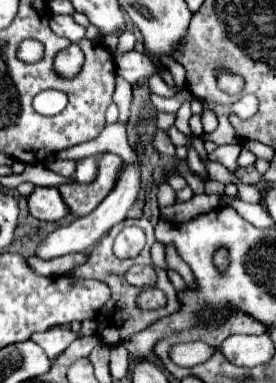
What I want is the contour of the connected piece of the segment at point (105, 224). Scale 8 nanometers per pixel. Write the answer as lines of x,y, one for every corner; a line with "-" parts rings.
125,164
119,178
117,178
117,184
115,184
113,192
91,214
81,216
81,218
73,220
71,224
61,226
61,228
53,230
49,236
45,236
37,246
37,256
49,260
49,258
63,256
63,254
69,254
69,252
87,252
93,244
97,244
105,236
105,232
109,232
115,224
125,220
125,214
131,208
131,204
135,202
139,190
141,190
141,164
135,164
135,166

